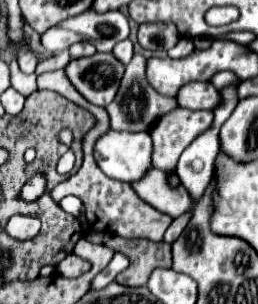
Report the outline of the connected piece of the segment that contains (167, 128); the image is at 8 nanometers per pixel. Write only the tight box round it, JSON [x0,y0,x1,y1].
[148,107,212,187]

